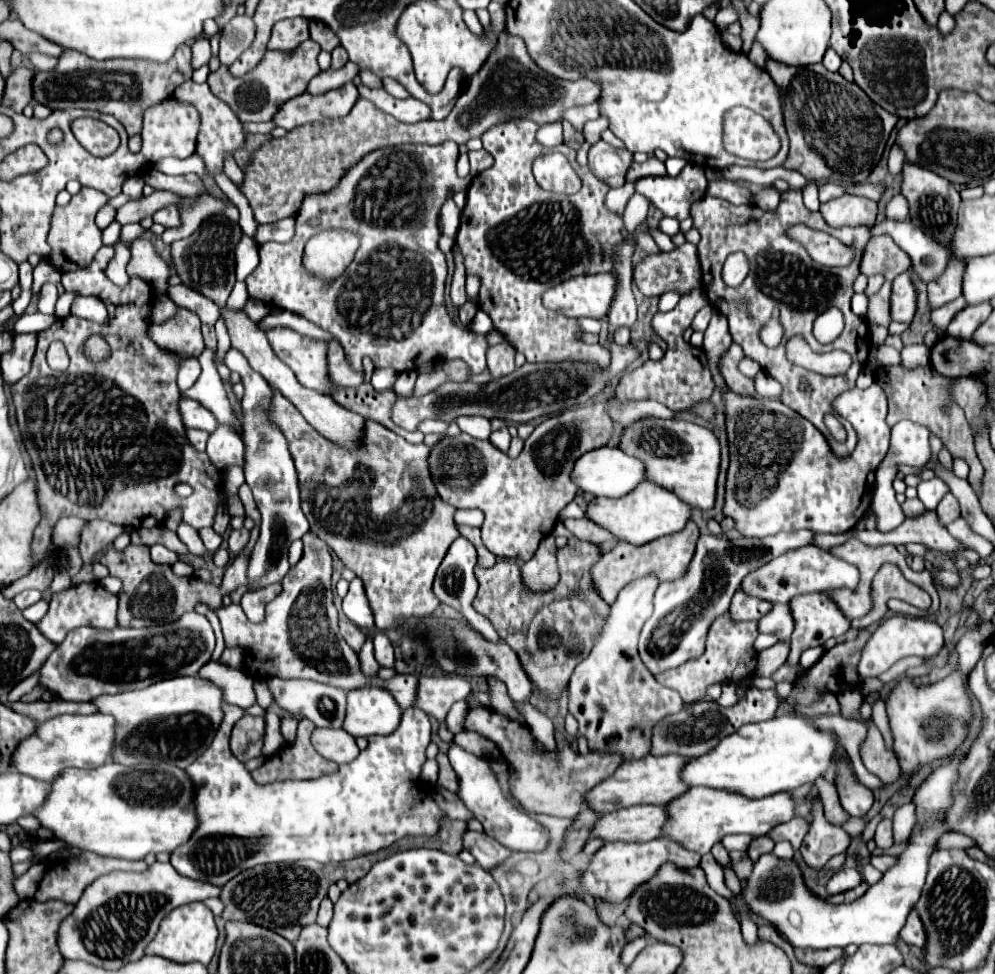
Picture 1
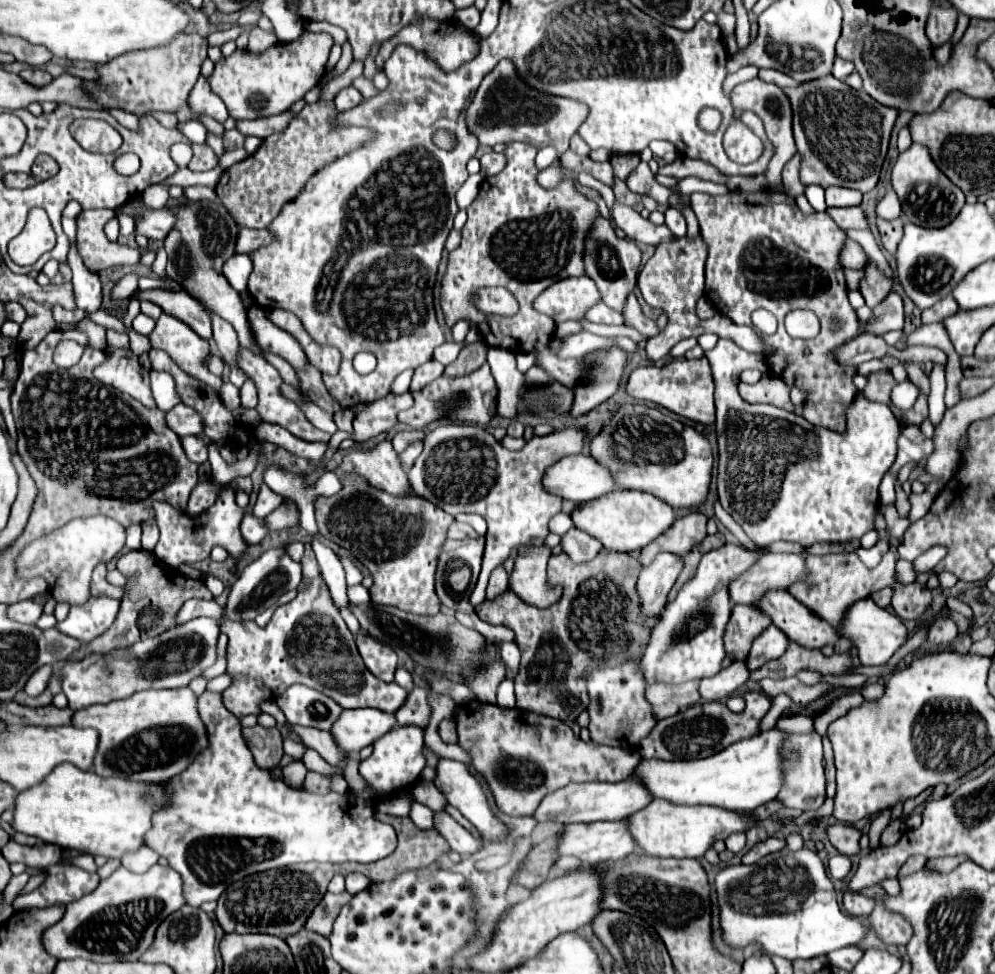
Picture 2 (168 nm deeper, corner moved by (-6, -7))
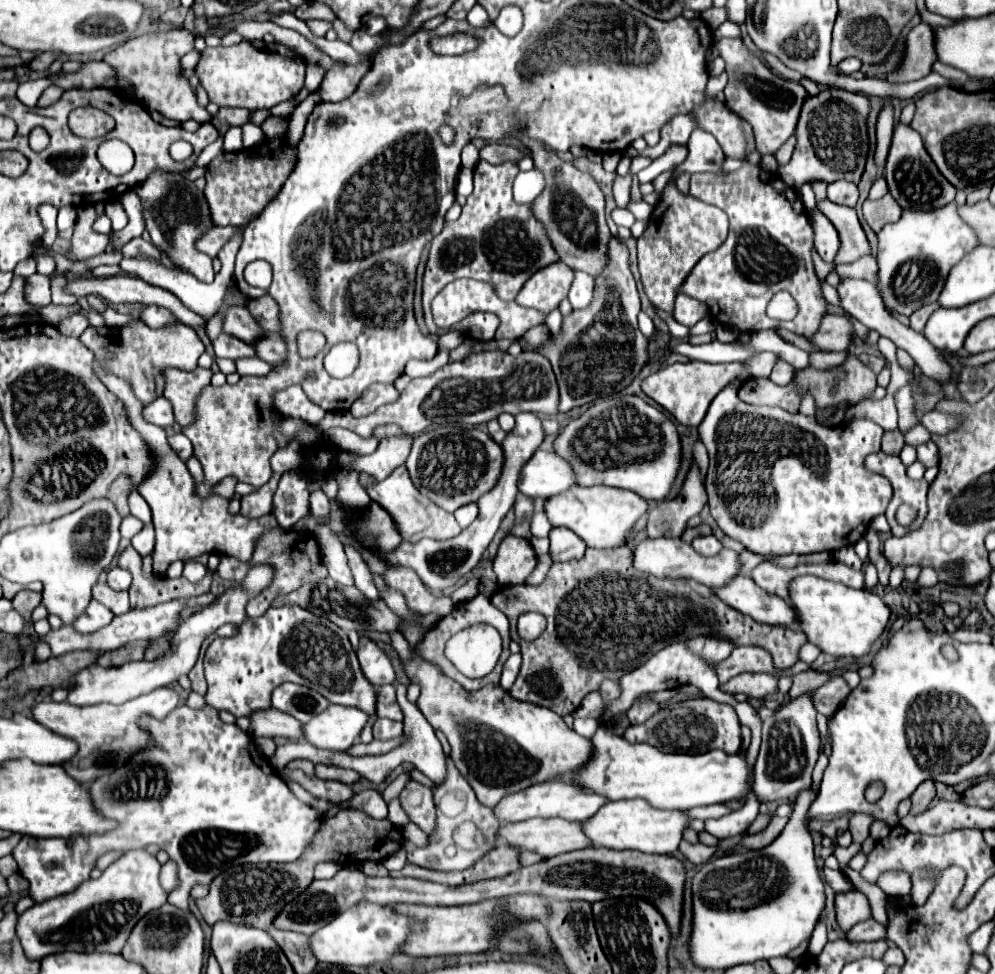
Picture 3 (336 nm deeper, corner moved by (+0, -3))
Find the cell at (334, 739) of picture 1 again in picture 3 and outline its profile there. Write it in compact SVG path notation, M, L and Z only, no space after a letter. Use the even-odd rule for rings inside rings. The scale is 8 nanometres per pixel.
M268 708L268 710L260 710L254 712L252 716L252 724L250 724L250 734L252 736L268 736L268 738L288 738L288 740L302 740L304 732L302 732L302 724L276 710L276 708Z

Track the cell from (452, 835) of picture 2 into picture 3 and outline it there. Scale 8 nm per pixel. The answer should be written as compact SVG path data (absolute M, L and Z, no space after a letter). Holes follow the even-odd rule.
M410 780L406 784L406 788L400 792L400 802L416 826L420 826L426 834L434 832L434 828L436 828L436 806L434 806L432 790Z

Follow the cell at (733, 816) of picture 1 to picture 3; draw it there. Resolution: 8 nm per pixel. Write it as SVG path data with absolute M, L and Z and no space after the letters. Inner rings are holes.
M618 800L602 806L596 816L582 822L586 836L606 848L614 850L640 850L646 854L674 854L682 842L682 832L690 826L692 818L680 810L658 810L652 808L646 800Z

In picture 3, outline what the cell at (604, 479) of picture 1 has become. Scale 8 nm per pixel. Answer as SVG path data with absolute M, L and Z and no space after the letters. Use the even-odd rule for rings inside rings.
M536 450L534 456L522 468L518 488L532 498L536 496L548 498L566 492L576 484L578 484L576 474L562 456L556 456L556 452Z

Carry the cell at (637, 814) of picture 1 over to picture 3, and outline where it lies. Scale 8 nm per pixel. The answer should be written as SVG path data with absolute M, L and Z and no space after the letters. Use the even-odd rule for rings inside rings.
M530 818L504 824L498 836L506 838L516 848L534 850L546 858L594 846L588 836L584 836L580 822L564 818Z

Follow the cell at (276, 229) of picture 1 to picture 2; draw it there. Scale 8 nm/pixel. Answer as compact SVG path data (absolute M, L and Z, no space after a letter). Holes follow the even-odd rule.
M242 228L238 232L238 242L236 242L236 254L250 254L258 250L260 246L266 246L274 236L270 236L268 230L248 230Z

